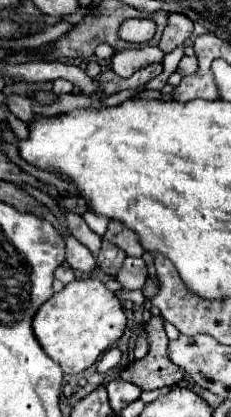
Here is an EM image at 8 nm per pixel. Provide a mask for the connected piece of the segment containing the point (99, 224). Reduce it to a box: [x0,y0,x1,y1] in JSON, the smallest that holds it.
[84,212,108,236]

